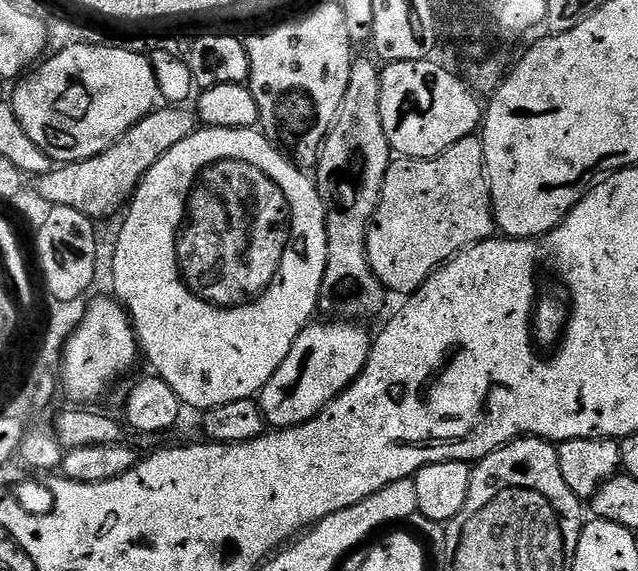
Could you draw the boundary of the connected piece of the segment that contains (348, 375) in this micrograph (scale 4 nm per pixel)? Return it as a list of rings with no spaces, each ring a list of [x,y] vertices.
[[[313,321],[300,333],[298,340],[294,340],[294,348],[290,348],[290,356],[286,356],[286,360],[282,360],[278,372],[274,372],[274,376],[270,376],[270,380],[258,395],[260,411],[264,413],[264,421],[269,427],[301,426],[303,422],[309,422],[360,375],[362,368],[366,368],[372,351],[373,335],[371,333],[368,335],[364,331],[365,327],[355,322],[320,321],[324,322]]]

